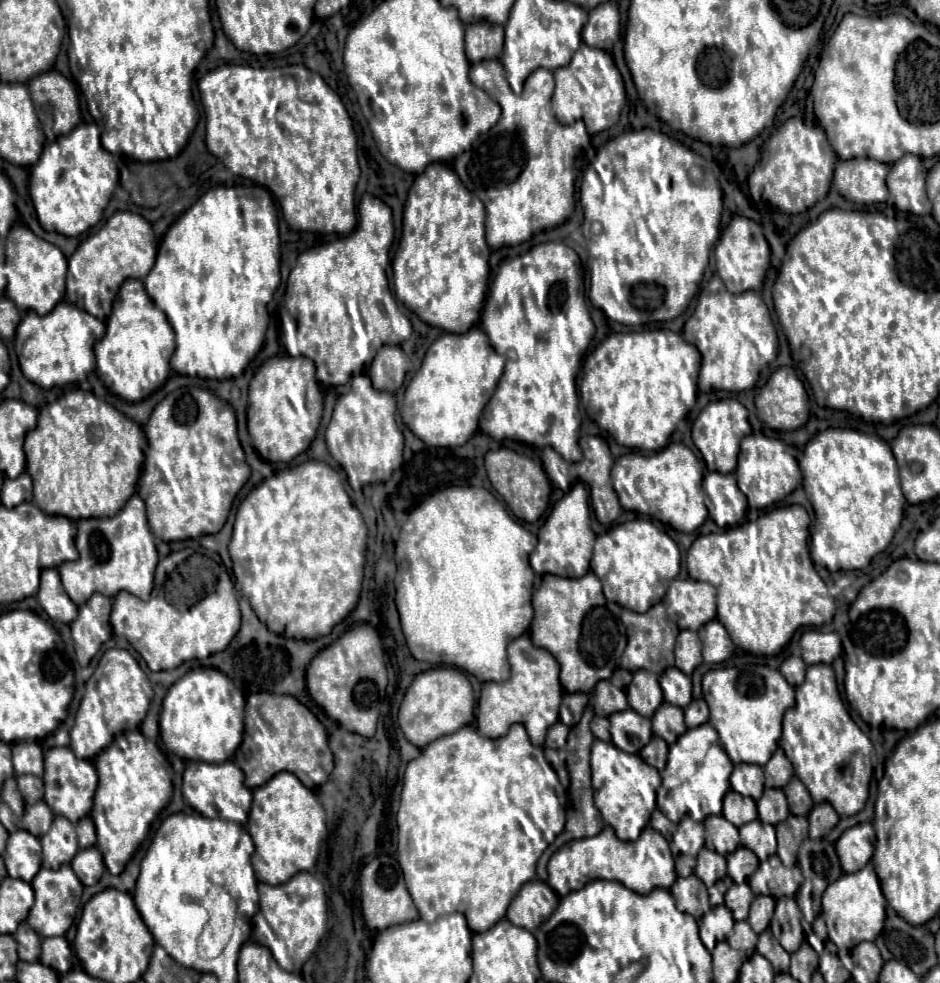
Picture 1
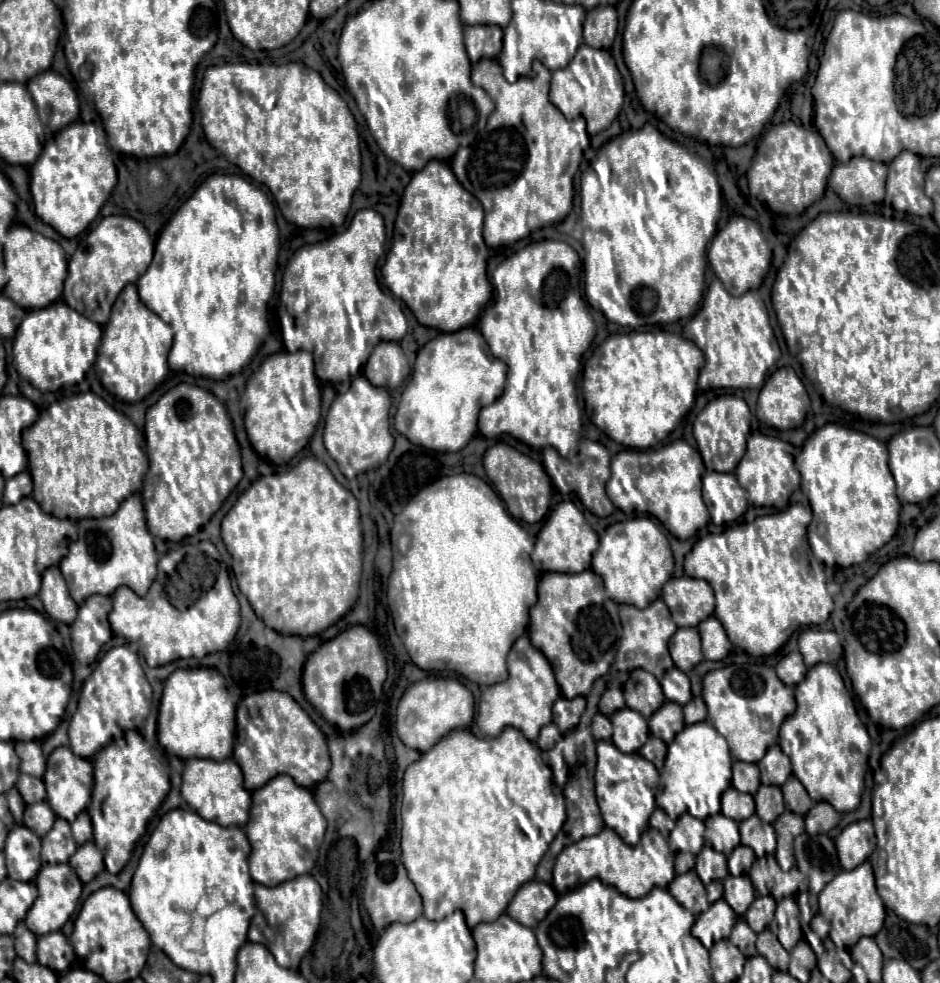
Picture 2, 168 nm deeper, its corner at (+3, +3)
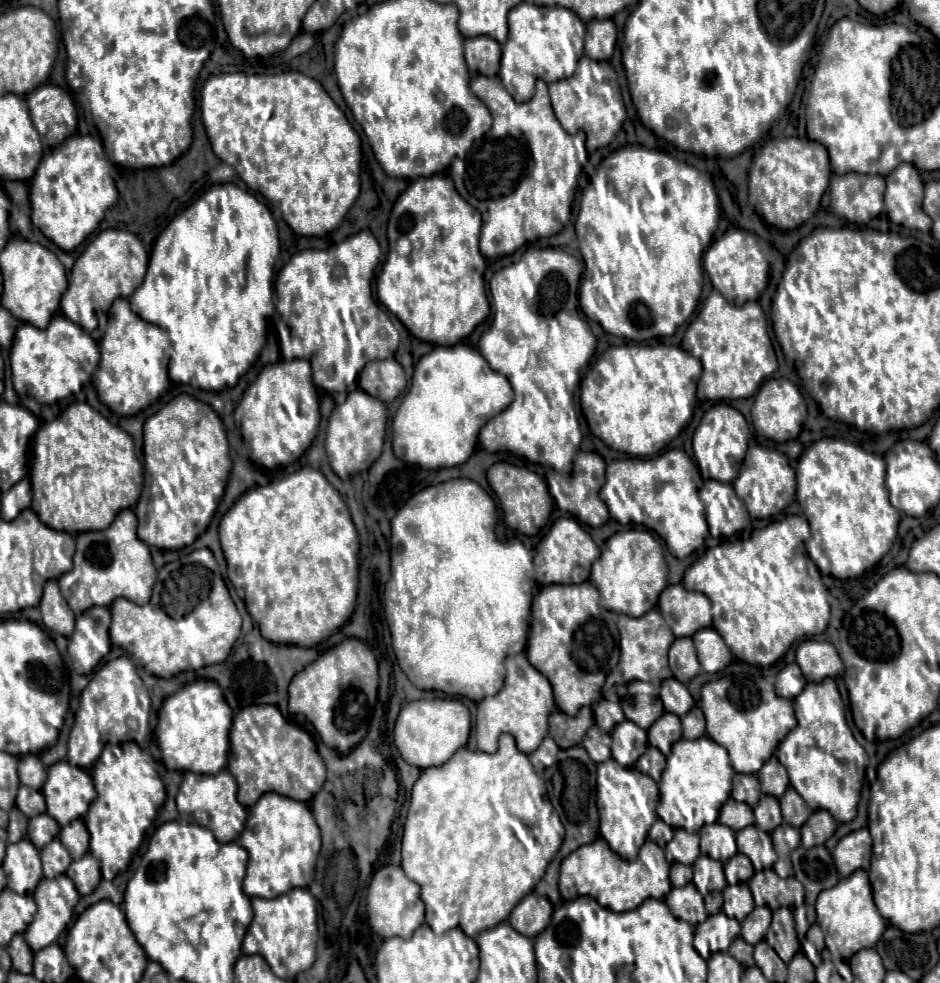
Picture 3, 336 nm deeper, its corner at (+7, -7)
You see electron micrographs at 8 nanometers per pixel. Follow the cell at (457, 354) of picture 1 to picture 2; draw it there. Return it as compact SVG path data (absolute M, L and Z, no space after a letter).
M462 328L452 334L440 334L420 348L414 374L402 392L402 400L394 414L394 428L404 434L412 444L418 444L436 452L458 452L478 432L478 415L482 406L492 404L504 392L508 366L502 360L494 360L482 334L474 328Z

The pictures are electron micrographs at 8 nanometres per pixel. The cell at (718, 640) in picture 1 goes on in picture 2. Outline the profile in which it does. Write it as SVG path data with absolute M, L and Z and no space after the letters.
M710 616L704 622L700 622L698 634L702 640L702 652L706 660L722 660L728 656L732 644L726 636L724 626L720 626L720 620L716 616Z

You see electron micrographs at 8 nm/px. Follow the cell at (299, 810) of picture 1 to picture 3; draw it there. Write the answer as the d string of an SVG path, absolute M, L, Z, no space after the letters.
M268 792L250 808L246 828L240 834L240 846L246 848L250 856L242 884L244 892L248 896L272 898L288 892L290 888L308 886L321 849L320 828L307 803Z

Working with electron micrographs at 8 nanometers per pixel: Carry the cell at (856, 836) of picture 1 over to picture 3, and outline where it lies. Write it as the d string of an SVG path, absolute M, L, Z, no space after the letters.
M860 828L856 832L850 832L836 844L832 858L840 876L850 876L852 872L868 864L870 854L872 854L872 838L866 828Z

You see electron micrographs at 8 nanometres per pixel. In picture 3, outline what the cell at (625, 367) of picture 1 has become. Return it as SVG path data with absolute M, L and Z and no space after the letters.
M610 346L580 384L580 404L590 432L630 456L658 454L692 418L700 374L702 362L678 346Z

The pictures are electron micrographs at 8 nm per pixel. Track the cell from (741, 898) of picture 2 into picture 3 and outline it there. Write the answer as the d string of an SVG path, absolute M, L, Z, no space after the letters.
M748 884L728 886L722 894L724 894L722 912L728 918L736 918L738 922L742 922L754 910L754 900L752 900L752 892L750 892Z

